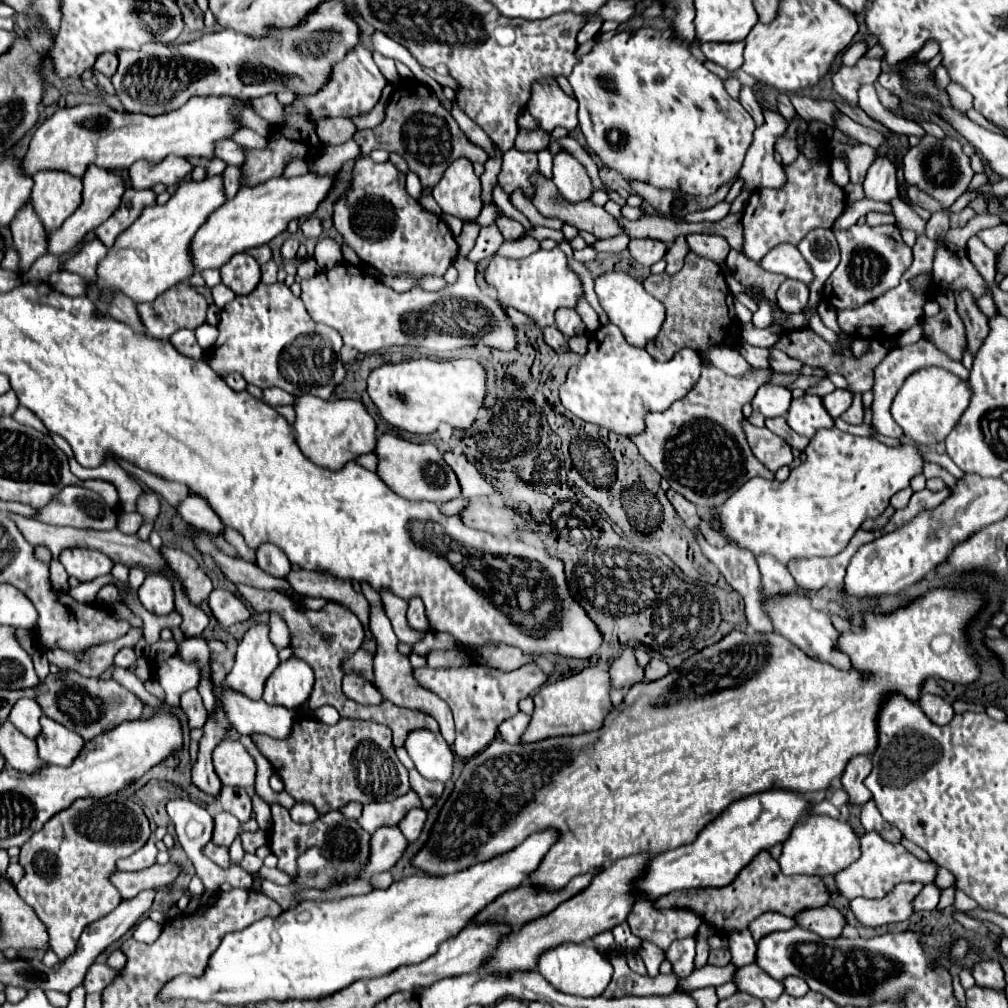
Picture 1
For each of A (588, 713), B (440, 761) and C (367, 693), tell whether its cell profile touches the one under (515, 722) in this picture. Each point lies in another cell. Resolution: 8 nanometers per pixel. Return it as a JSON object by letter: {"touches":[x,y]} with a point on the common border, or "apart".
{"A":{"touches":[524,730]},"B":"apart","C":"apart"}

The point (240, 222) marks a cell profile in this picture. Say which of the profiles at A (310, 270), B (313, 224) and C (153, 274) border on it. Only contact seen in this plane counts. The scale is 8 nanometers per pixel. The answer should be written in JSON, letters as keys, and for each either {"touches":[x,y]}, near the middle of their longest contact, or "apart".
{"A":"apart","B":{"touches":[307,217]},"C":{"touches":[198,230]}}

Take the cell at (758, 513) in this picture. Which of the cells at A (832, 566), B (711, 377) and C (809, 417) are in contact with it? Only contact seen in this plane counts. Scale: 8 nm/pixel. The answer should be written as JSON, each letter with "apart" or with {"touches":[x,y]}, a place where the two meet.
{"A":{"touches":[824,557]},"B":{"touches":[737,489]},"C":{"touches":[822,429]}}

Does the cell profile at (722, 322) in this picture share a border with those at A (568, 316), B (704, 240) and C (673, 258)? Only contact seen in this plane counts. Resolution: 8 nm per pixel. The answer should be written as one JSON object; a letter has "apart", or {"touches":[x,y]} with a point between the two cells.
{"A":"apart","B":{"touches":[705,258]},"C":{"touches":[681,267]}}

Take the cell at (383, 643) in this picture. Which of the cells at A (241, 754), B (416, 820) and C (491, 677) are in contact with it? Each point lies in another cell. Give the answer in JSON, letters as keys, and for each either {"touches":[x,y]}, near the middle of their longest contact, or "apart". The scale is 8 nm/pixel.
{"A":"apart","B":"apart","C":{"touches":[439,698]}}

